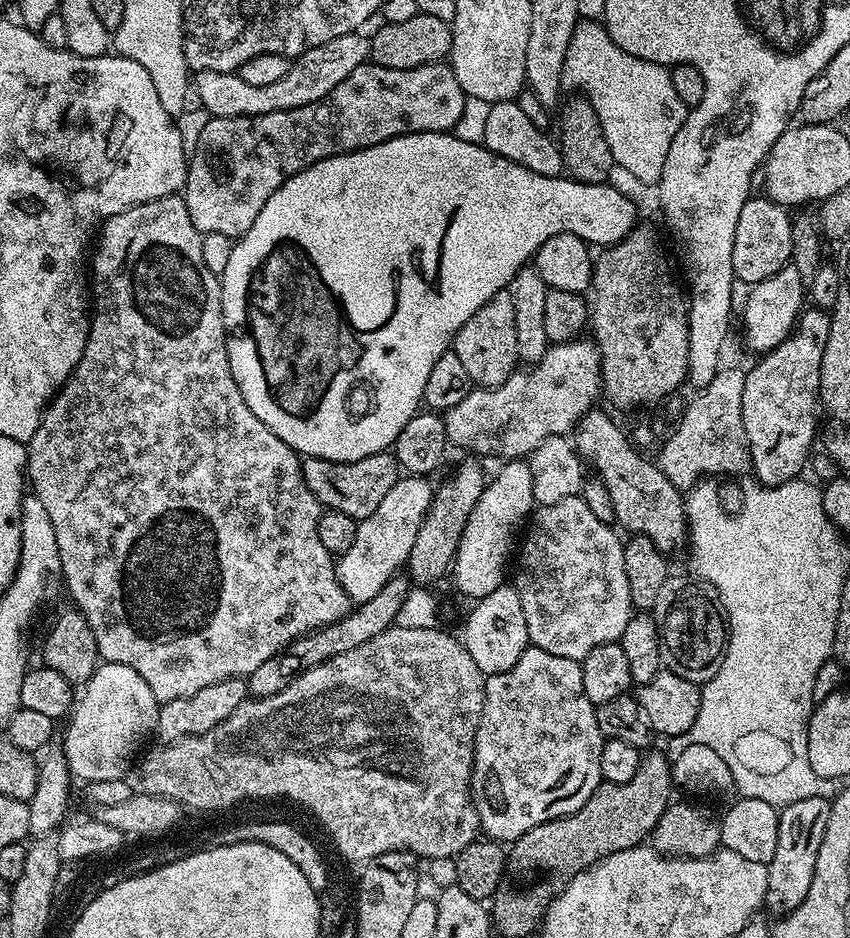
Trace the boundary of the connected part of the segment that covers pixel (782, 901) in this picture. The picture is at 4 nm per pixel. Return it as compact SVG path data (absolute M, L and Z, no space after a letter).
M827 796L818 798L802 798L802 802L790 802L786 807L779 809L778 846L774 850L774 858L768 866L768 889L764 899L764 908L773 912L773 917L787 916L810 894L810 882L814 882L814 862L818 862L818 846L822 846L822 834L826 834L826 822L830 818L832 801Z

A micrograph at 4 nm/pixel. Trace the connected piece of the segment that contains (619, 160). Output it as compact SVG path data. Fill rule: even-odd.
M580 22L566 50L560 83L565 89L582 94L594 114L598 114L615 167L625 168L640 184L659 185L670 142L674 142L674 134L678 134L689 114L674 90L674 82L670 82L669 69L626 54L610 38L603 23Z

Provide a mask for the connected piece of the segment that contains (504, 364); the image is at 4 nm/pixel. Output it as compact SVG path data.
M505 290L494 294L482 310L477 310L466 318L462 330L458 330L454 341L454 350L466 374L470 374L473 385L493 388L517 371L520 355L518 354L518 334L514 330L514 298L511 291Z

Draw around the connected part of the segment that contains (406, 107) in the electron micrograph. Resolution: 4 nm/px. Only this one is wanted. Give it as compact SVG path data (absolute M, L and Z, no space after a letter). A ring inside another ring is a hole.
M366 62L358 66L350 78L342 78L342 82L338 82L326 98L310 102L310 106L257 116L211 117L198 138L197 148L190 154L188 177L184 179L182 189L186 210L190 210L190 222L194 222L201 234L209 232L242 237L250 226L254 226L254 218L262 214L262 206L270 202L270 194L274 194L274 190L282 187L294 174L314 166L314 162L378 146L390 138L409 136L415 132L451 133L458 118L462 118L465 99L462 86L458 86L458 78L454 78L454 70L447 63L423 64L410 70L390 70L386 66Z

